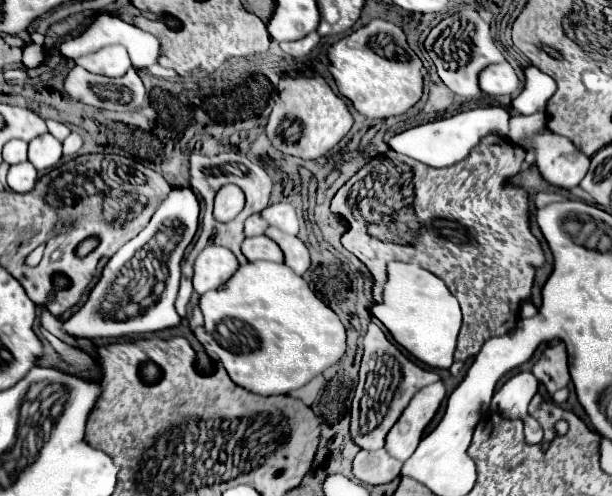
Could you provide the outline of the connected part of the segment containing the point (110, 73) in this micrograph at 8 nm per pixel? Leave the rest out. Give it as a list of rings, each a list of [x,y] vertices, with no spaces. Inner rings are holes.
[[[121,45],[103,47],[97,53],[91,53],[91,55],[85,55],[81,59],[75,59],[75,63],[85,67],[91,73],[107,75],[107,77],[123,77],[131,67],[129,55],[125,53],[125,49]]]

